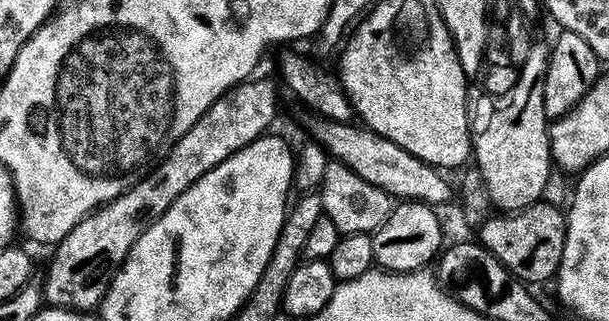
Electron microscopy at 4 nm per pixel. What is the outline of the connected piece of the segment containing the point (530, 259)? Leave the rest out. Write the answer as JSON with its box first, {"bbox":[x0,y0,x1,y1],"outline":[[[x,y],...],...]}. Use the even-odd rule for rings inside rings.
{"bbox":[480,202,567,286],"outline":[[[549,202],[533,204],[523,212],[494,214],[480,229],[480,243],[517,280],[527,286],[535,286],[557,277],[564,258],[567,219],[567,213],[559,205]]]}

